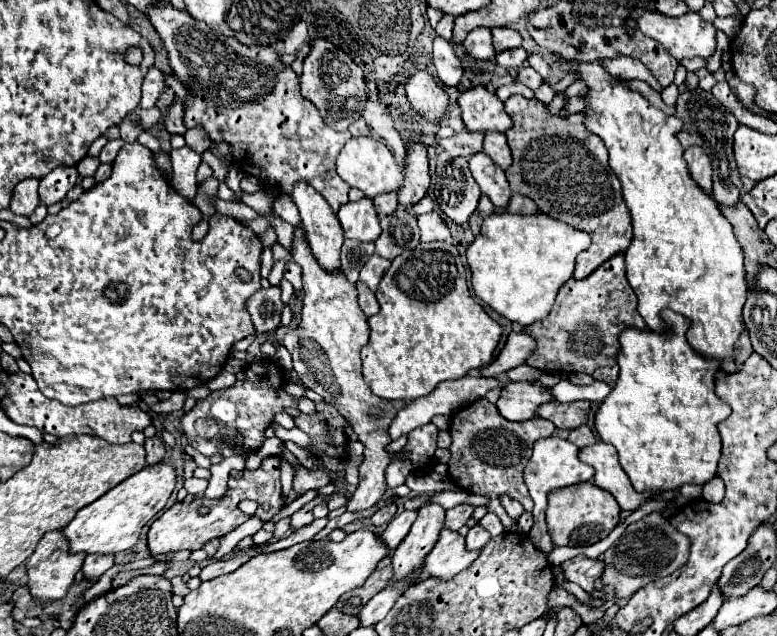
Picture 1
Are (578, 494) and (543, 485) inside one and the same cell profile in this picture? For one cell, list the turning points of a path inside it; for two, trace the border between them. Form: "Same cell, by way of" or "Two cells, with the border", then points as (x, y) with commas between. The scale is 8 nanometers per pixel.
Two cells, with the border (554, 546), (546, 521), (549, 493), (592, 480)

